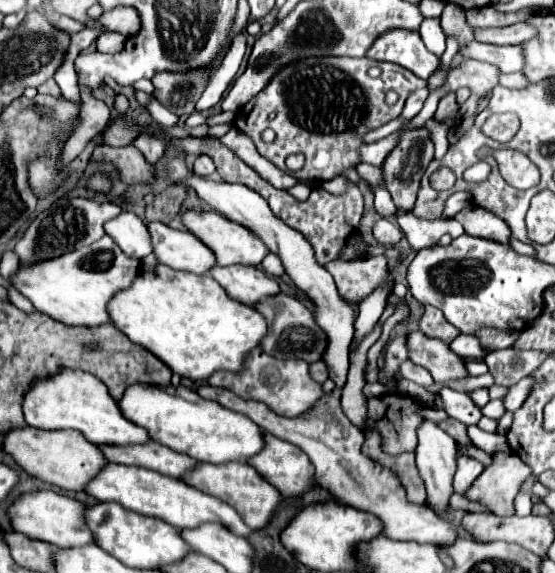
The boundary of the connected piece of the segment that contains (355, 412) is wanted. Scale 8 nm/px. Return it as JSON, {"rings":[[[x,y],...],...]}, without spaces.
{"rings":[[[381,322],[375,324],[375,328],[357,344],[357,350],[353,350],[349,354],[351,358],[351,366],[349,366],[349,378],[347,384],[343,388],[343,396],[341,396],[341,406],[345,416],[357,424],[361,430],[365,430],[365,420],[367,420],[367,412],[363,412],[363,404],[367,404],[367,396],[363,394],[363,386],[365,386],[365,364],[367,364],[367,350],[379,340],[381,336]]]}

